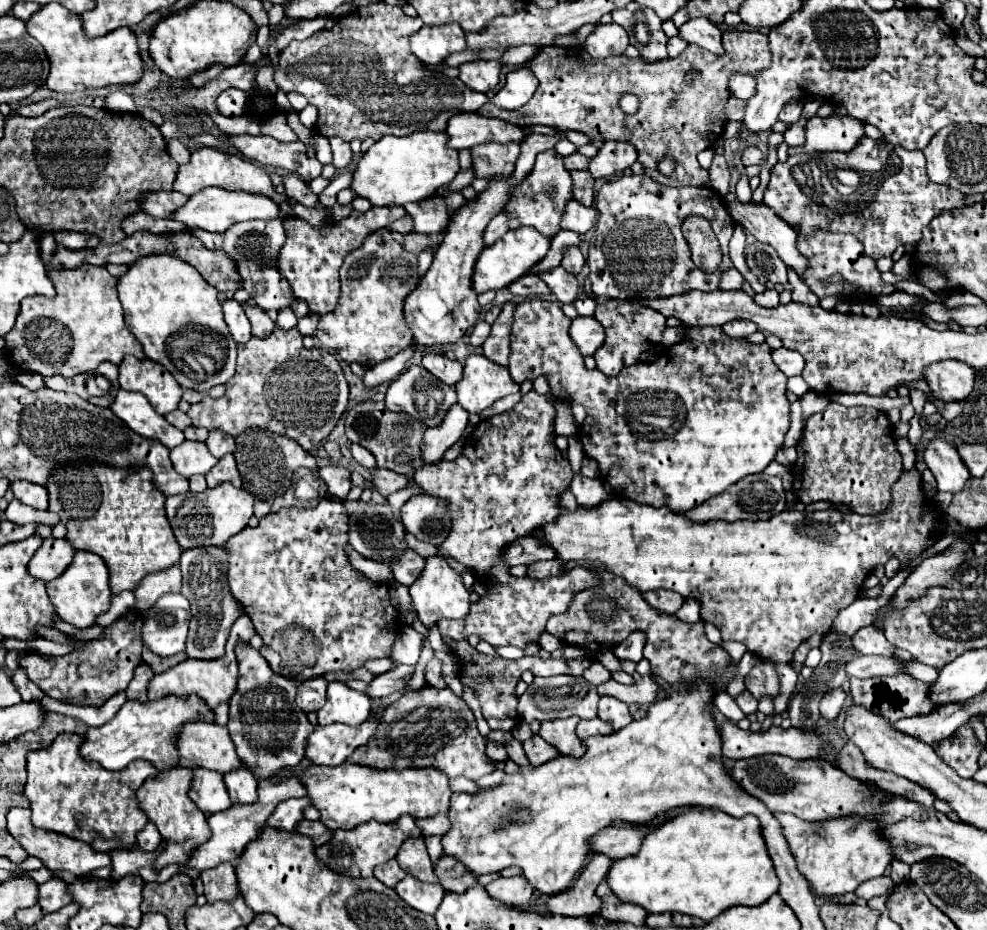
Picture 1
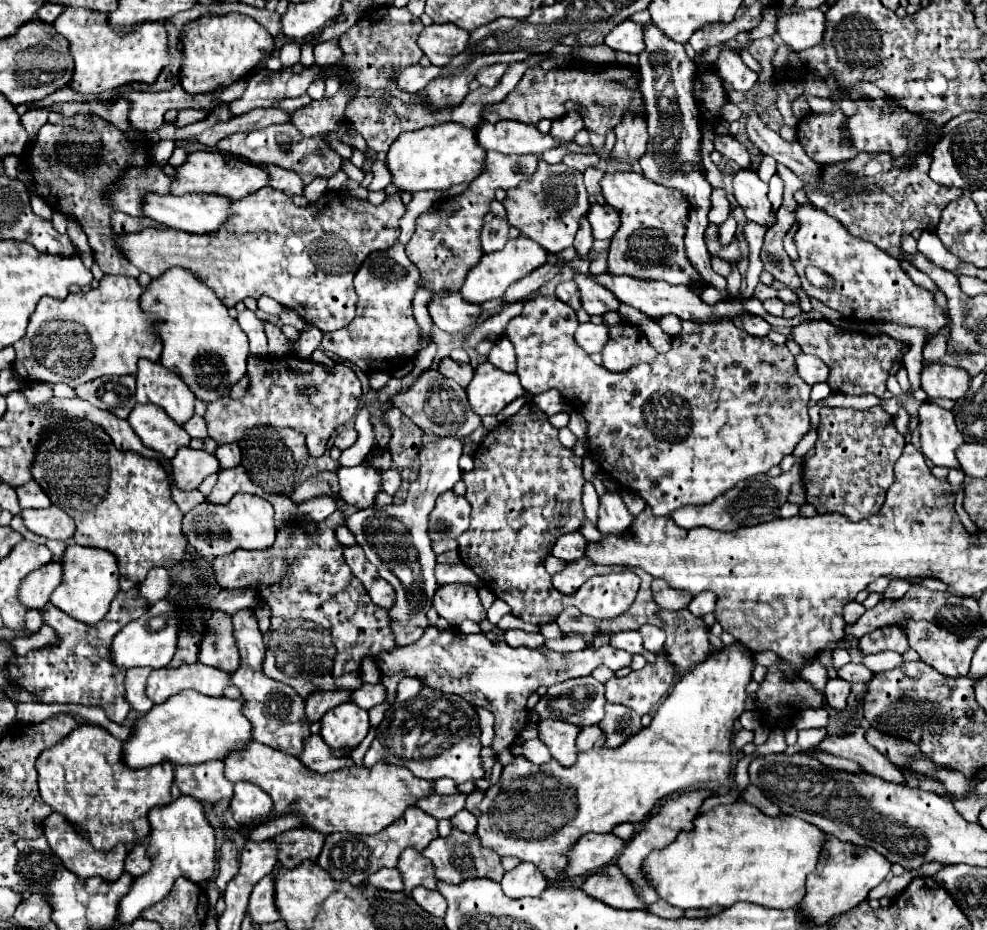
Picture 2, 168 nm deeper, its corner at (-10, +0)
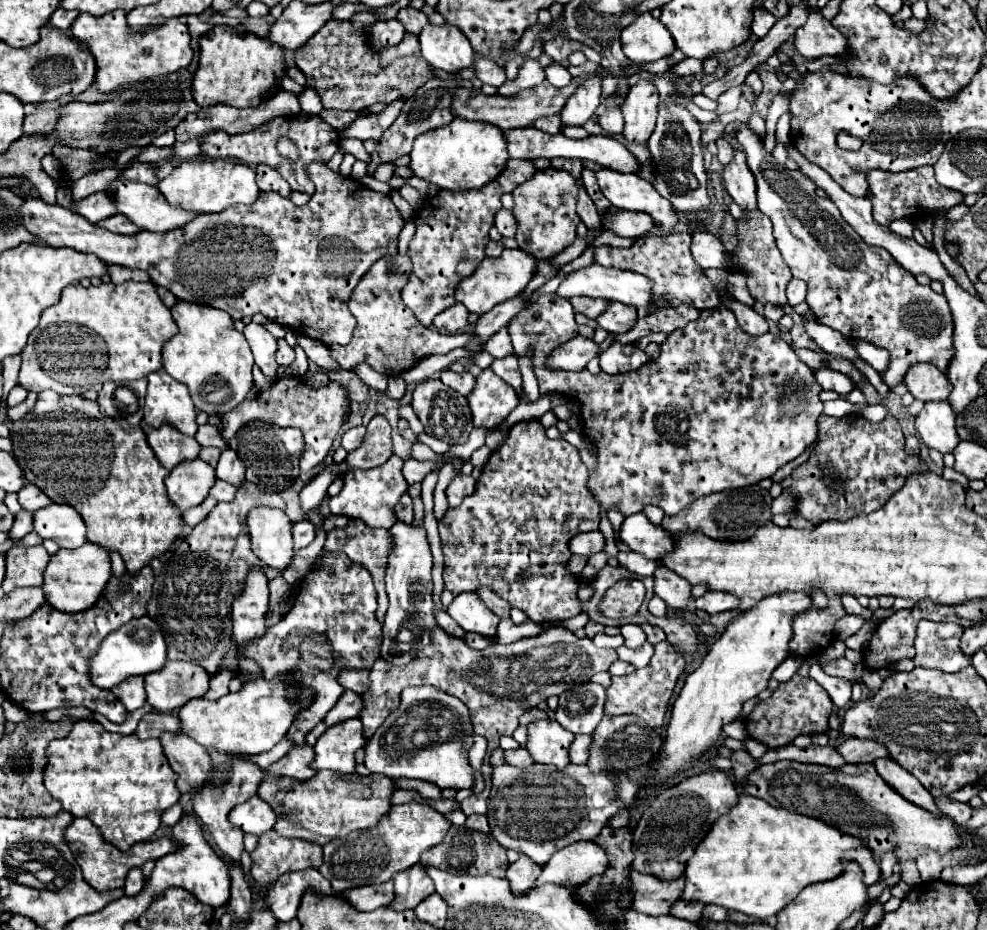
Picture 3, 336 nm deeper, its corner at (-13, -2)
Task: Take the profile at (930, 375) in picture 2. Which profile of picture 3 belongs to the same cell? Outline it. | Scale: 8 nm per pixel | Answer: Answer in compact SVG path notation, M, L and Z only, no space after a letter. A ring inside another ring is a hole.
M929 363L909 367L903 383L907 385L909 393L921 401L945 401L947 395L951 395L951 381L947 375Z

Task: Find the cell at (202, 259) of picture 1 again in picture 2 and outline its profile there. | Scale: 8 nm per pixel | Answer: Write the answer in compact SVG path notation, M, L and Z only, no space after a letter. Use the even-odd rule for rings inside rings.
M264 187L254 195L234 201L226 223L212 233L196 235L174 229L144 229L140 233L118 235L116 247L132 265L148 273L152 279L158 279L170 267L182 267L202 279L228 309L246 297L260 299L266 295L276 299L282 307L296 311L306 323L312 323L322 333L328 333L346 327L354 319L356 293L352 279L372 251L384 251L394 245L400 235L398 221L404 213L406 207L398 193L390 195L382 205L372 205L350 195L328 191L316 203L296 207L292 197L274 191L272 187Z

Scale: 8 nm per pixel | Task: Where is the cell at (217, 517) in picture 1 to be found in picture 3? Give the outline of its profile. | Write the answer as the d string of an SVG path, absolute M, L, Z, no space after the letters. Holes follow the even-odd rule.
M255 507L247 513L253 553L275 569L285 569L293 559L291 521L281 509Z

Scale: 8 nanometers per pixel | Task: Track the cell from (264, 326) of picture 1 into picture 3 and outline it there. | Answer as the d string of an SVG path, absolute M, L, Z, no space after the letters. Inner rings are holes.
M277 339L277 363L279 365L291 365L293 363L293 359L295 359L295 353L293 353L293 349L287 345L287 341L285 339Z

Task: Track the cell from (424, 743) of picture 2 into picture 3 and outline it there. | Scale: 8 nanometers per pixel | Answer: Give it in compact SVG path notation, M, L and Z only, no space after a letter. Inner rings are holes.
M407 687L401 703L383 721L379 731L369 739L365 751L365 767L371 773L387 777L407 777L435 783L445 789L473 787L473 767L469 765L469 749L473 745L473 723L467 705L435 687Z

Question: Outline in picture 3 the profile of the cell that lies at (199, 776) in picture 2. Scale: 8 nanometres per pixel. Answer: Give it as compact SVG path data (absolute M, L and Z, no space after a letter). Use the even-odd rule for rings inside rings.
M163 733L161 745L171 769L179 775L179 791L183 795L199 793L211 771L211 757L207 749L189 739L187 735L177 733Z

